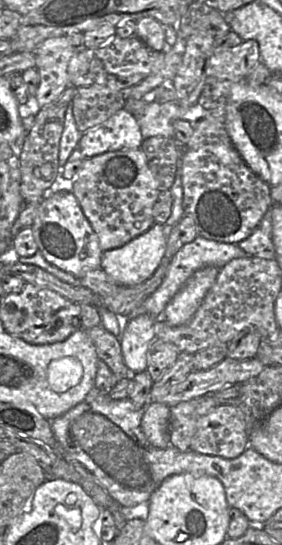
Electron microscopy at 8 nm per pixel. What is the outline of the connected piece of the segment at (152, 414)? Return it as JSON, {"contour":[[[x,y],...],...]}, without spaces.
{"contour":[[[149,402],[141,420],[142,431],[148,442],[160,449],[170,446],[170,407],[159,402]]]}

